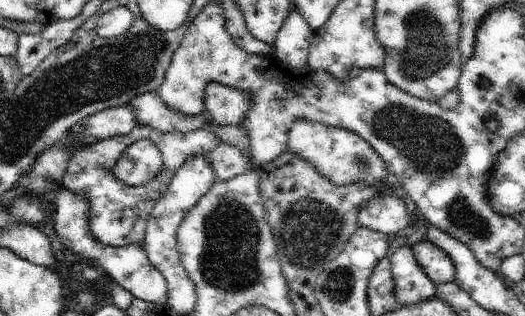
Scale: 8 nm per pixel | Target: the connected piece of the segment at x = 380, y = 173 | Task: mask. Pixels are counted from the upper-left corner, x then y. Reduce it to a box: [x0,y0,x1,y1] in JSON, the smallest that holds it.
[286,121,394,197]

